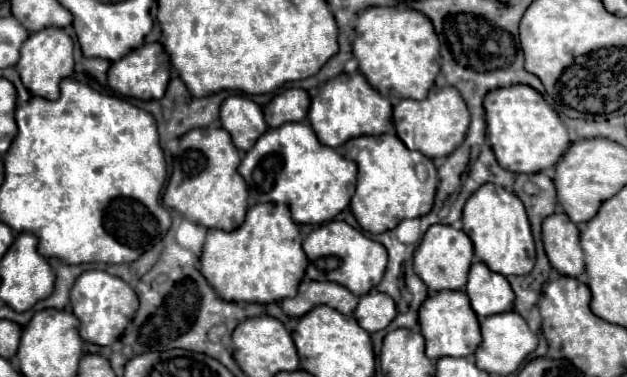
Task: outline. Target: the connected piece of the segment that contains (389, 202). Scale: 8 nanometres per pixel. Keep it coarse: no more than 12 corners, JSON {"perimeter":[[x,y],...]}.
{"perimeter":[[397,135],[349,139],[351,211],[383,233],[431,211],[431,159]]}

